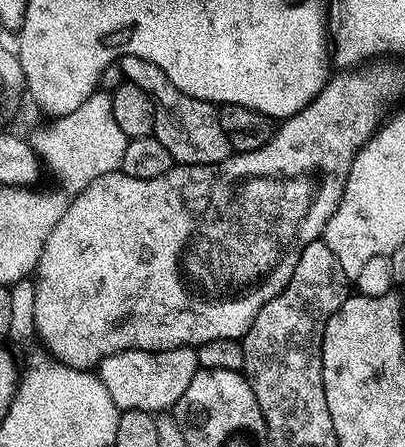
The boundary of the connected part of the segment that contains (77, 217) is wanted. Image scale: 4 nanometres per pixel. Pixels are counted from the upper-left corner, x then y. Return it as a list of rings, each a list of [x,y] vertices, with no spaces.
[[[348,75],[340,79],[333,78],[301,113],[281,120],[272,138],[258,151],[233,152],[232,156],[217,165],[177,164],[170,171],[166,171],[166,175],[158,175],[158,179],[130,179],[130,175],[119,171],[94,179],[94,183],[79,190],[73,196],[76,198],[65,204],[64,214],[58,219],[54,231],[50,231],[40,262],[36,265],[34,323],[38,337],[48,344],[47,352],[63,365],[91,370],[99,366],[102,359],[131,349],[162,351],[195,347],[210,343],[210,339],[243,338],[245,331],[254,323],[254,315],[258,315],[258,311],[262,311],[262,307],[270,303],[270,299],[274,299],[274,295],[280,293],[282,287],[286,287],[290,275],[294,275],[294,267],[298,267],[302,251],[310,247],[312,241],[323,238],[330,215],[334,215],[334,211],[340,206],[346,179],[360,141],[368,137],[368,129],[372,129],[373,124],[372,90],[366,87],[362,79]]]

